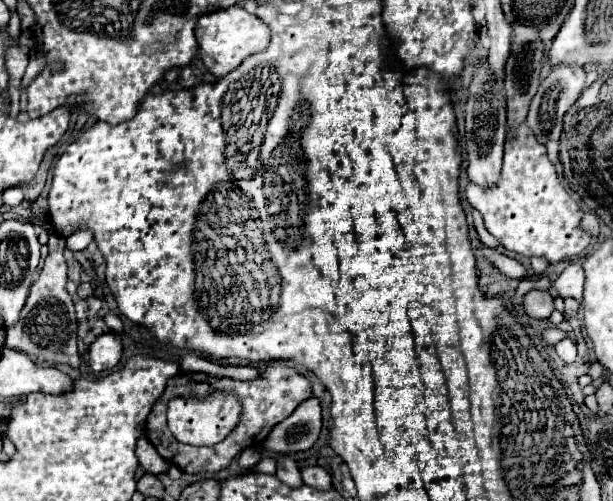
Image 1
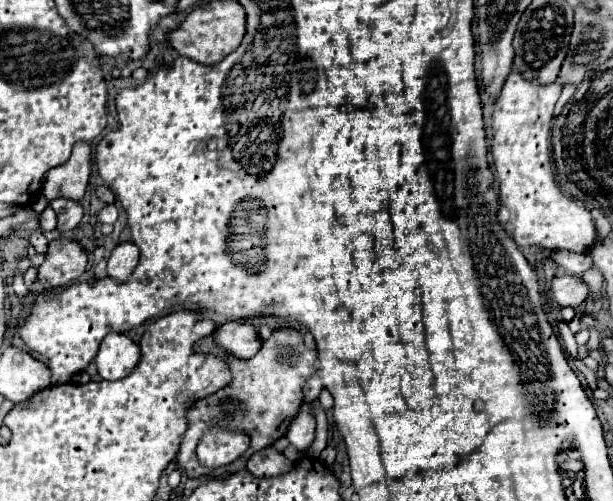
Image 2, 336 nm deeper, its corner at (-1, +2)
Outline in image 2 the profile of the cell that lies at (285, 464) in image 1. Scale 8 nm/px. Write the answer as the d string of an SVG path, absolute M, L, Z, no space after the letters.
M274 446L264 448L264 452L256 452L246 468L248 472L252 472L258 478L266 478L266 476L276 476L276 474L284 474L294 466L292 460L288 460L282 452L278 452Z

